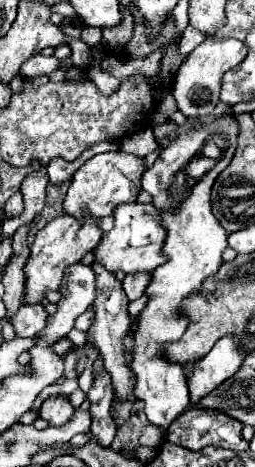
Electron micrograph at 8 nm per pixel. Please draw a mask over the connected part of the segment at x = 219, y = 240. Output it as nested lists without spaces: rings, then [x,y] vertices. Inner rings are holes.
[[[219,119],[203,127],[201,131],[181,135],[175,141],[171,141],[167,149],[161,151],[157,161],[143,173],[141,179],[143,191],[147,191],[153,197],[151,203],[163,217],[163,225],[167,231],[163,257],[167,259],[167,263],[159,265],[149,273],[151,281],[145,289],[149,301],[135,319],[131,369],[137,373],[135,397],[145,403],[147,419],[163,429],[167,429],[173,423],[173,419],[177,419],[189,407],[189,389],[181,363],[169,361],[163,353],[163,347],[165,343],[179,341],[189,325],[189,317],[181,311],[181,303],[187,297],[195,295],[201,289],[203,281],[213,273],[217,273],[217,269],[223,263],[221,255],[227,247],[227,231],[219,225],[219,221],[211,213],[211,185],[215,177],[229,165],[237,147],[237,135],[239,127],[233,119]],[[213,135],[221,135],[227,141],[227,147],[223,149],[215,167],[209,169],[199,179],[187,175],[185,169],[189,161],[201,155],[205,141]]]

